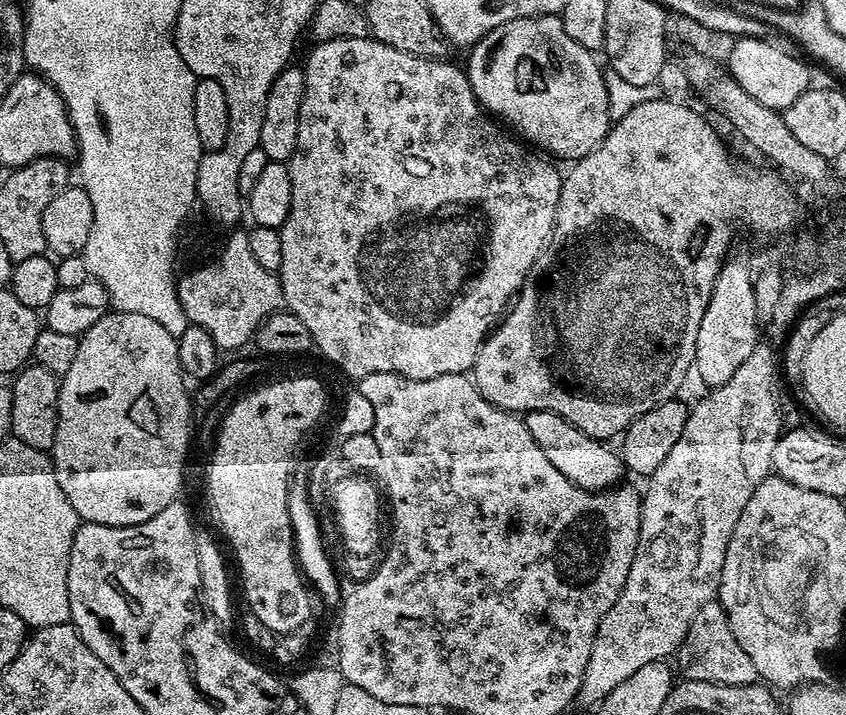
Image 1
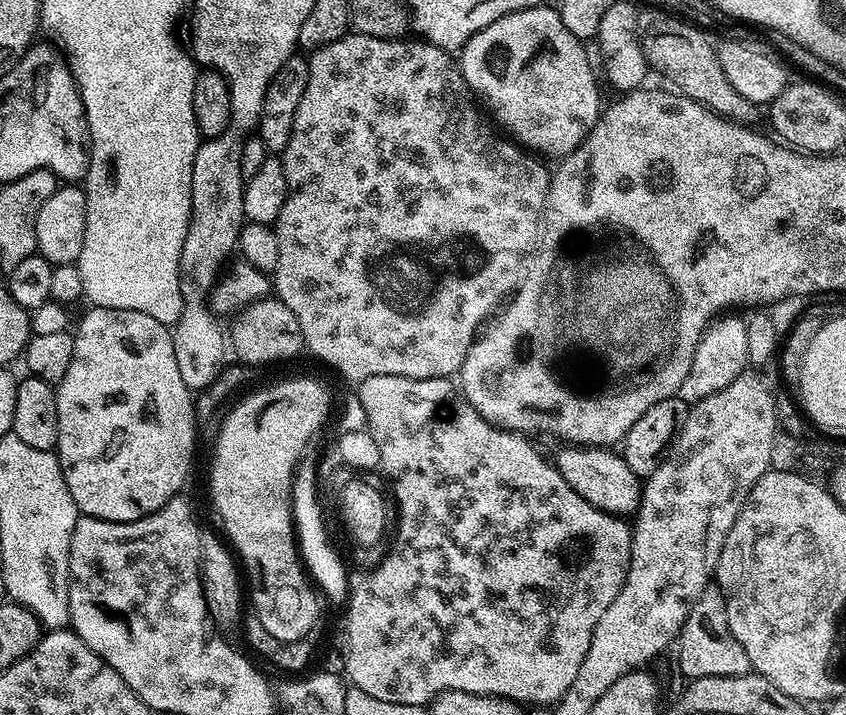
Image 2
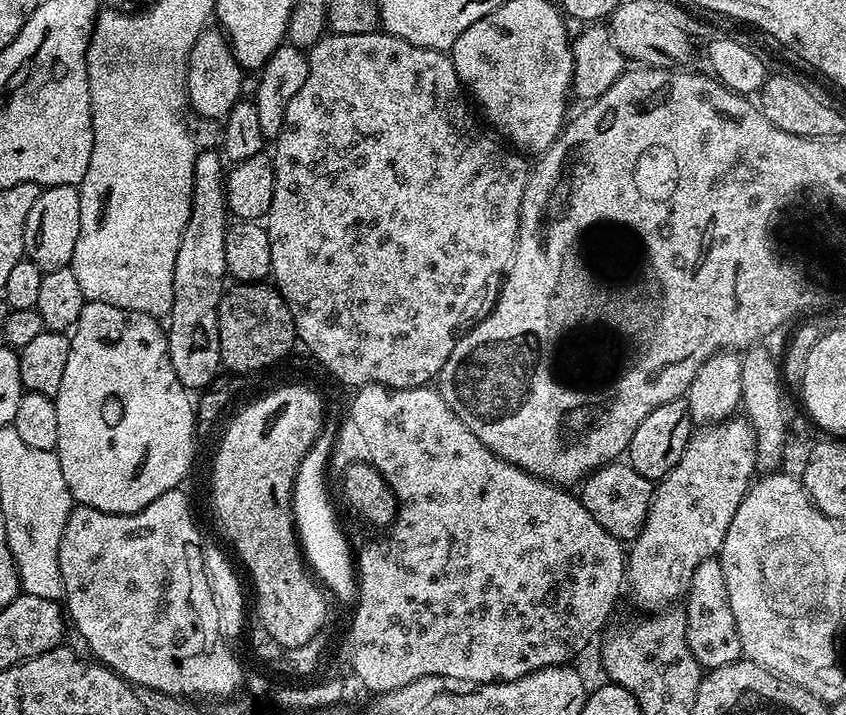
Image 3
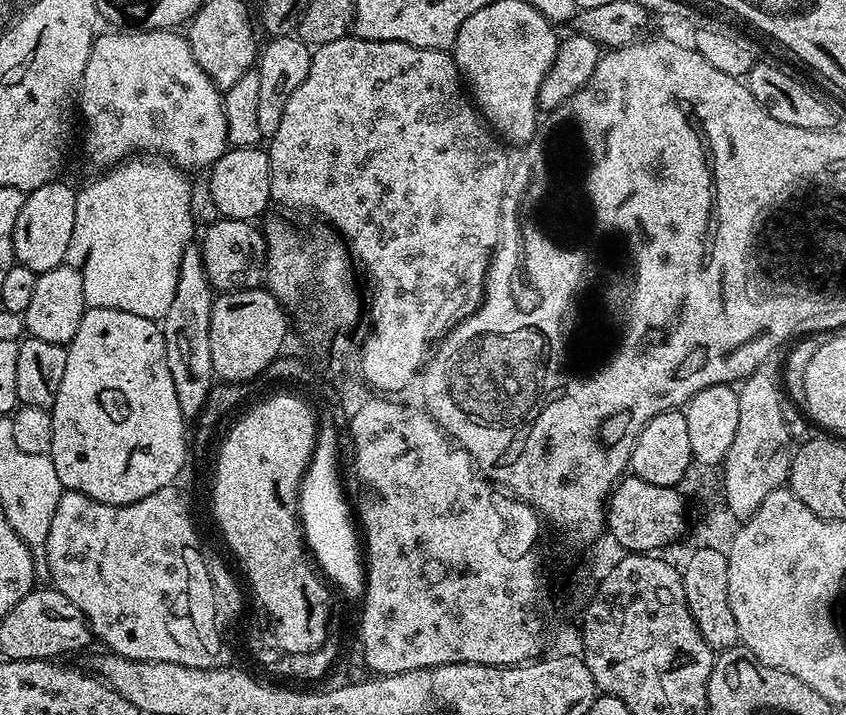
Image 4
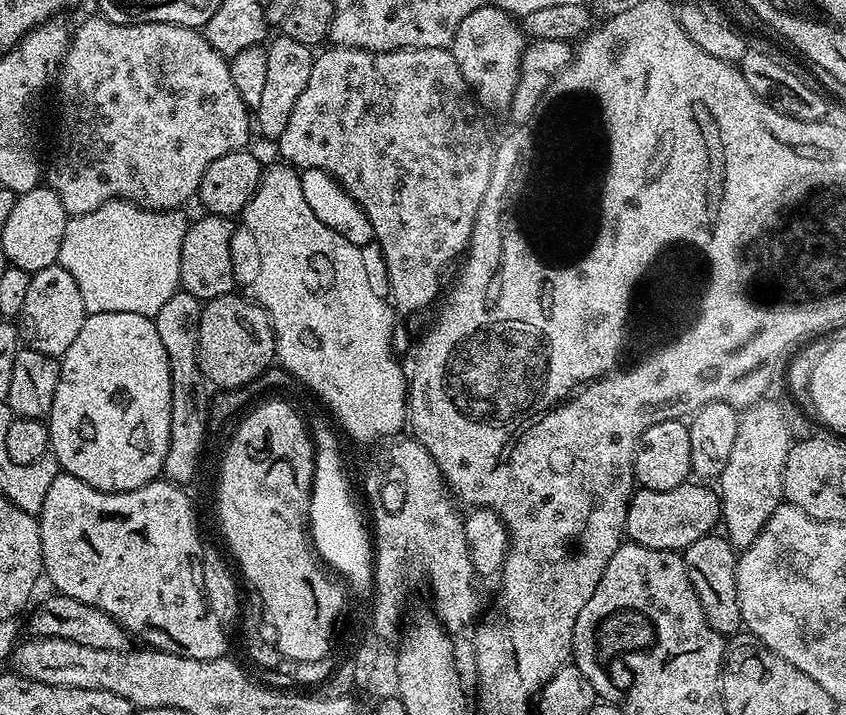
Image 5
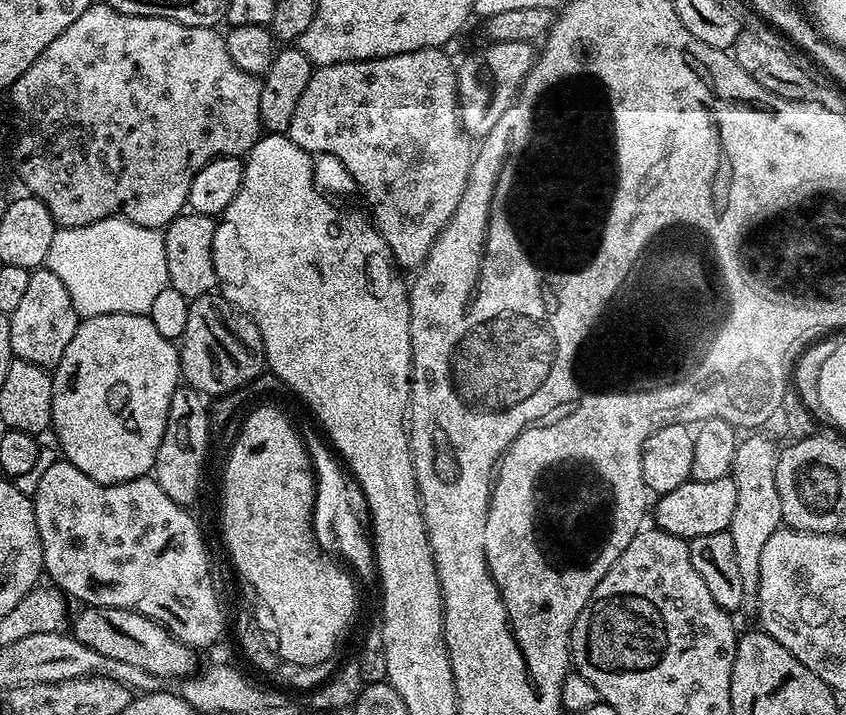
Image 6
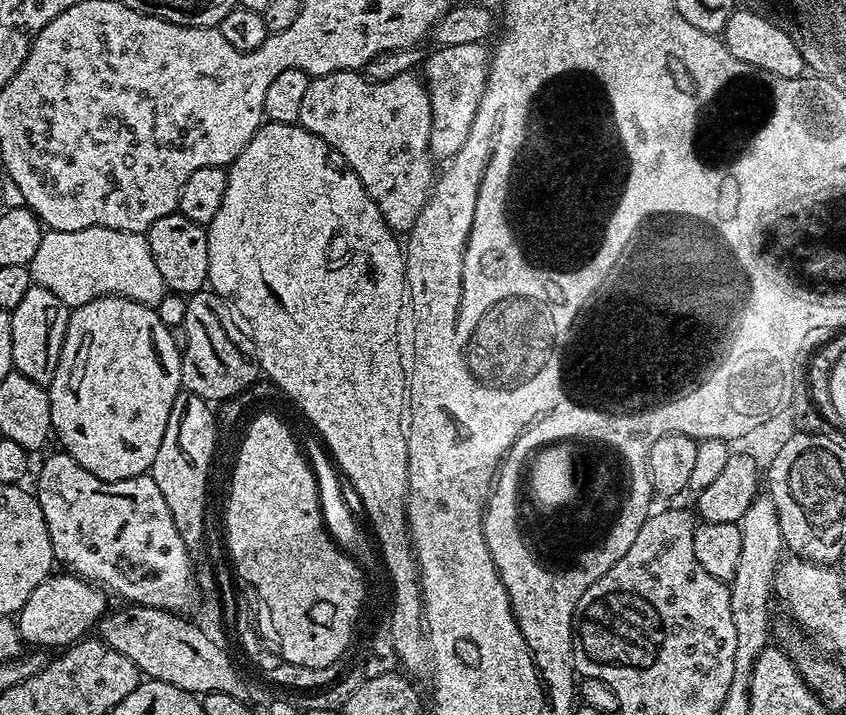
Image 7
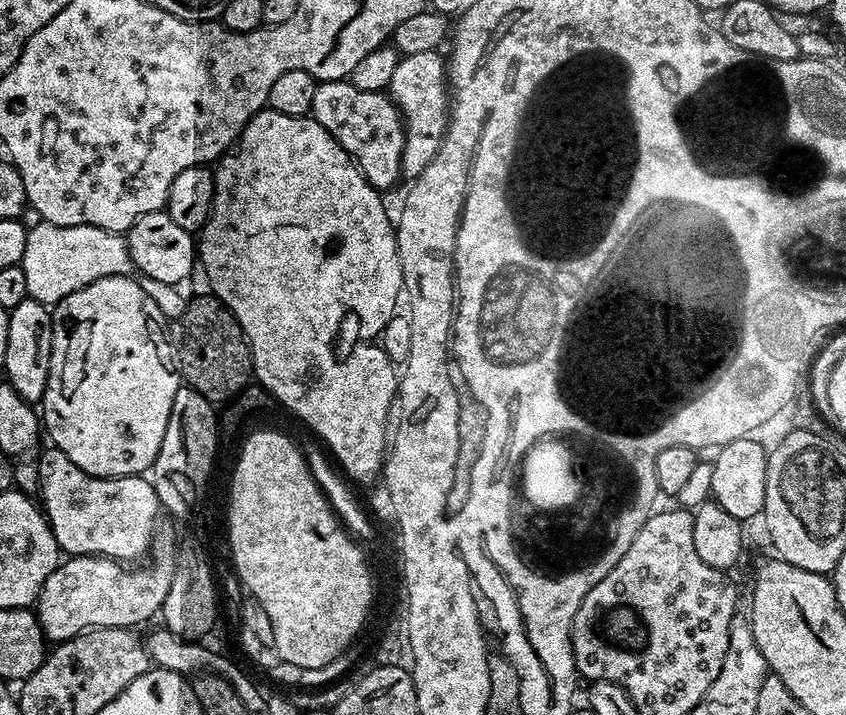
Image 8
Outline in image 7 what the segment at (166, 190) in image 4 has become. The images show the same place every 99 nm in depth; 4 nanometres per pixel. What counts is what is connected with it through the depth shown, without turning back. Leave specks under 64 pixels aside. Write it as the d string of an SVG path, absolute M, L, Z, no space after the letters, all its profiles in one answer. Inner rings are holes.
M87 228L77 232L45 231L34 258L27 264L32 272L33 285L50 290L50 294L62 298L69 310L82 306L103 296L125 296L139 304L155 306L166 294L162 274L154 266L154 254L150 254L147 235L138 232L123 232L109 228Z

